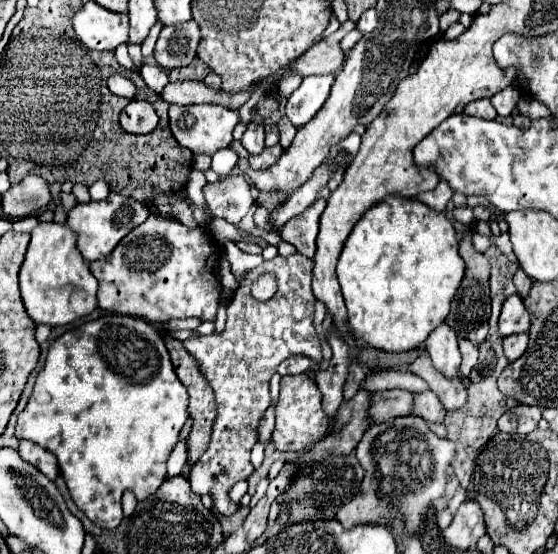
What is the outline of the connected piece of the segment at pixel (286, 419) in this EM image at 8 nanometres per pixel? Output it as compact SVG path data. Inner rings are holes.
M308 373L302 375L286 375L280 383L280 399L276 407L276 429L272 433L274 445L278 451L292 451L302 453L308 451L322 435L328 431L328 419L324 411L320 409L320 391L314 383L314 379Z

